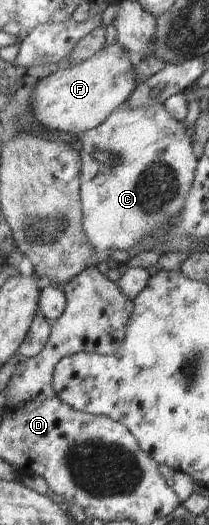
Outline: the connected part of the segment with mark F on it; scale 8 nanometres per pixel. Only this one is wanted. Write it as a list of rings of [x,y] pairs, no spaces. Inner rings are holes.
[[[115,41],[81,64],[57,70],[43,78],[31,93],[32,109],[39,125],[64,133],[85,133],[107,121],[117,108],[124,107],[138,87],[137,69],[127,59],[126,49]]]

